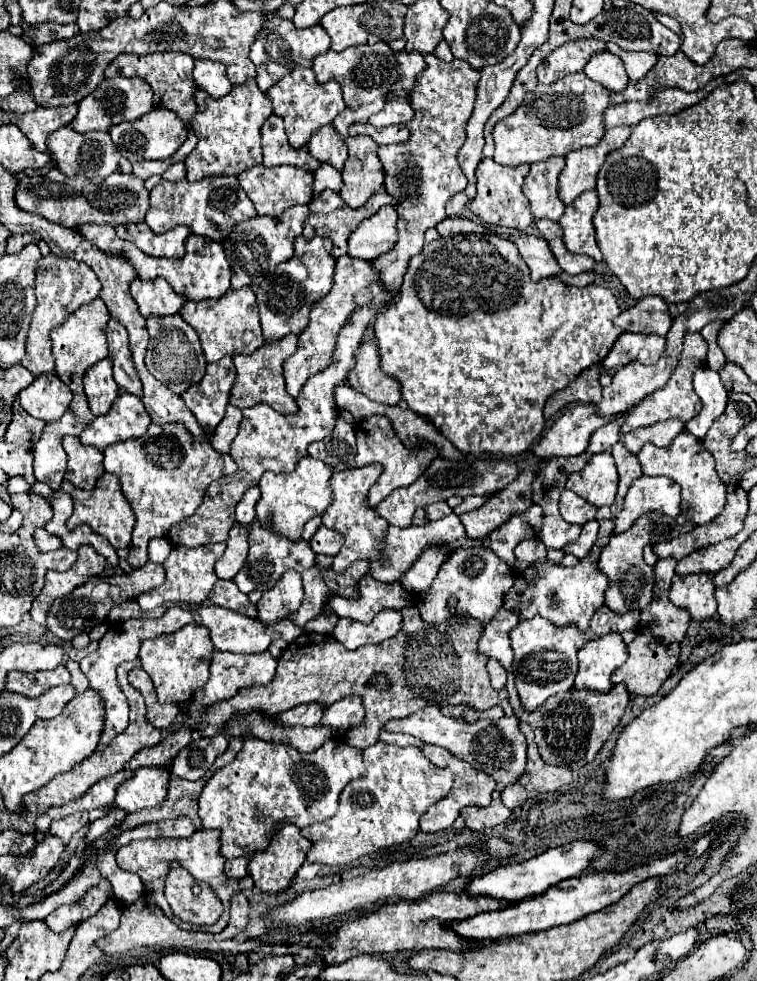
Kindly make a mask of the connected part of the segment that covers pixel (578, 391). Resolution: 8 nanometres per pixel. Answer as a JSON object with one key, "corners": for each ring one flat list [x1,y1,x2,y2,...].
{"corners":[[594,365,584,369,584,373,580,373,580,377,576,377,576,381,562,389,560,393,554,393,546,407,544,407,544,417,550,419,556,411,560,411,562,407,570,405,570,403,596,403,600,401,600,393,602,393,602,385,598,381,602,373,602,365]]}

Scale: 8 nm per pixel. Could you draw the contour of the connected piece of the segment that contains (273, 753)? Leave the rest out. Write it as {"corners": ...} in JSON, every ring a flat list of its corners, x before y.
{"corners":[[246,737,236,759,218,769,204,785,198,813,204,829,222,831,220,851,226,859,254,855,268,849,272,835,286,821,302,829,332,817,342,789,362,773,362,751,352,749,342,737,326,741,324,747,312,753,300,753,286,743]]}

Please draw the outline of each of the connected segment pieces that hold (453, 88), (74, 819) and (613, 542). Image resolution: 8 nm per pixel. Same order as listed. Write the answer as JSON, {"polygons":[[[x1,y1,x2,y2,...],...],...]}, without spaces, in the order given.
{"polygons":[[[434,53,424,55,424,61,426,69,416,75,410,93,416,115,406,123,410,129,408,145,388,145,384,149,378,149,378,157,386,173,384,185,388,193,396,195,400,201,400,205,396,207,396,211,400,213,400,239,390,253,374,259,372,265,382,273,382,283,392,295,400,291,402,277,408,269,410,259,422,251,426,229,436,227,446,217,446,201,454,193,464,191,468,185,468,179,464,177,456,161,456,153,464,143,464,125,468,123,468,117,472,113,480,73,460,59,452,59,450,63,440,61]],[[72,813,64,819,58,819,58,821,52,821,50,823,50,829,48,829,48,835,54,835,54,837,60,837,64,843,70,841,70,837,82,829,86,825,86,817,82,817,80,813]],[[646,513,646,515,638,517,628,531,610,537,610,543,602,549,600,561,598,561,598,567,602,569,602,573,608,575,608,579,610,579,610,585,606,589,606,605,610,609,616,609,618,613,624,613,632,605,644,609,652,601,652,585,654,585,652,567,648,567,642,559,644,547,650,541,668,541,676,535,692,531,694,527,696,527,696,523,684,519,682,515,672,519,662,513]]]}

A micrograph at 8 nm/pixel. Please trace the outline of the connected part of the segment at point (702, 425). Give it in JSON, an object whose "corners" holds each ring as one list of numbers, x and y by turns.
{"corners":[[702,367,696,371,694,375,694,391,698,393,698,397,702,399,704,407,700,417,696,417,696,421,690,421,686,425,686,429,702,439,706,435,706,431,712,427,714,419,718,415,724,413,726,403,728,403,728,391,724,389,718,371,712,371,710,367]]}

